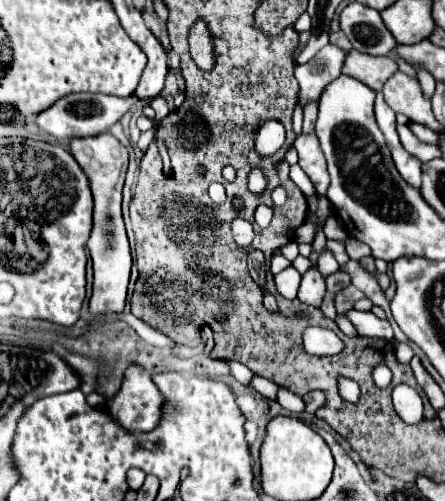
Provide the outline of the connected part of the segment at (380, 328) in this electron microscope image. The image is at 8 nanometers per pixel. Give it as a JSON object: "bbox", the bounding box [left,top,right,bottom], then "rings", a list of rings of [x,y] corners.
{"bbox":[344,310,393,342],"rings":[[[349,310],[344,313],[345,316],[357,328],[357,332],[361,336],[367,338],[381,338],[387,342],[393,340],[393,330],[388,320],[379,320],[373,312],[357,312],[357,310]]]}

